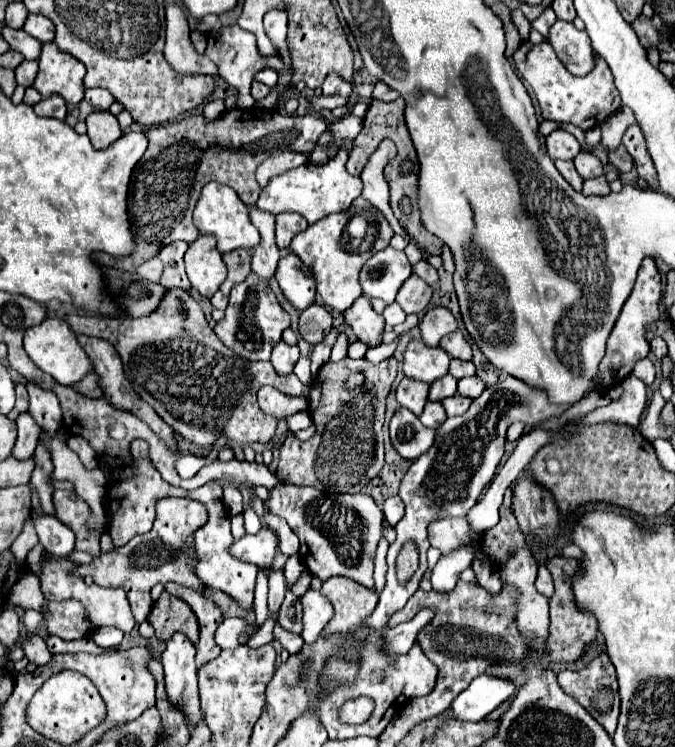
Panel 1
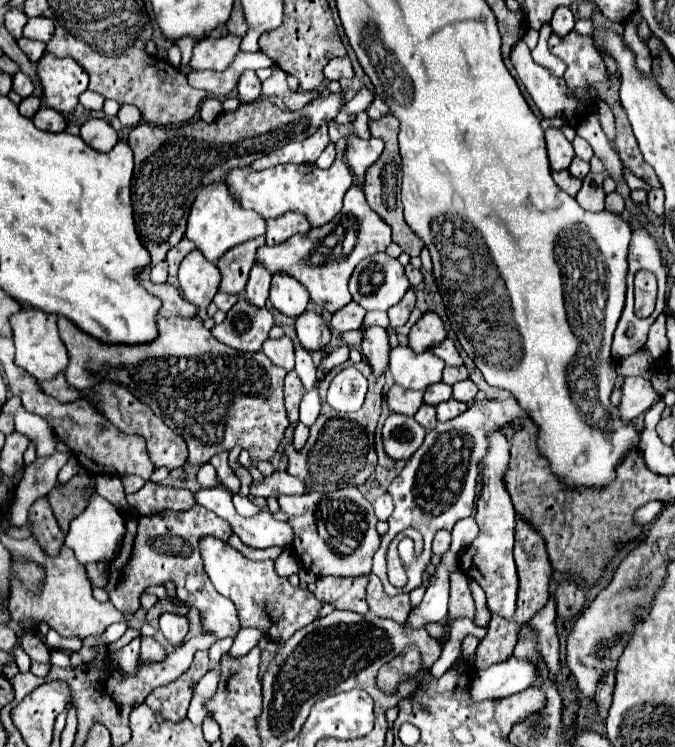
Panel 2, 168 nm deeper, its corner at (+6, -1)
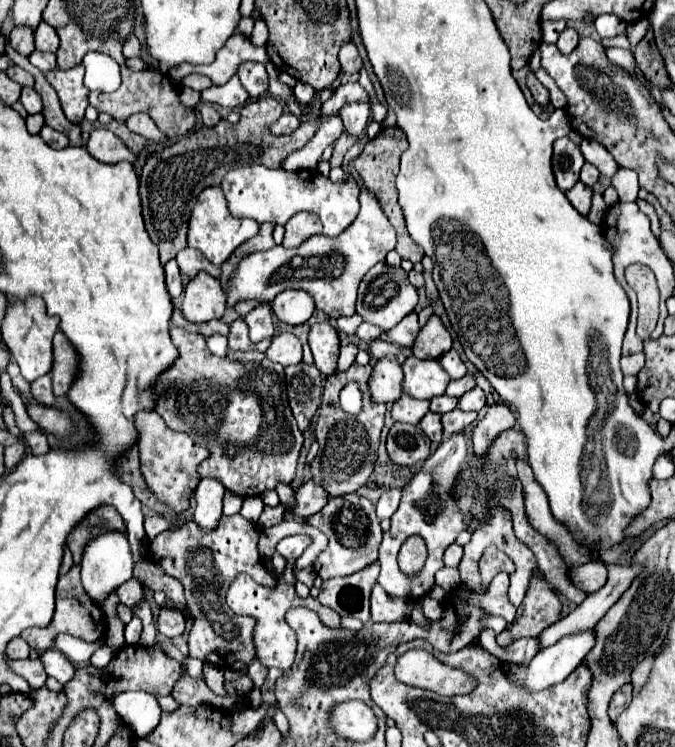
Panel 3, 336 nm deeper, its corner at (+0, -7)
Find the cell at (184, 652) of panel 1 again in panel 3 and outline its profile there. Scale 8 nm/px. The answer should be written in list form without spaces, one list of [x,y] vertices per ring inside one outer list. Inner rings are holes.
[[[163,606],[161,612],[159,612],[159,618],[157,618],[157,630],[159,630],[159,634],[163,634],[167,638],[179,636],[185,630],[183,614],[179,610],[175,610],[175,608]]]

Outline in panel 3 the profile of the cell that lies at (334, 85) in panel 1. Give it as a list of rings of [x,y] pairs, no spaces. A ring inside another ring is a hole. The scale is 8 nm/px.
[[[347,42],[341,46],[339,52],[339,62],[341,62],[341,70],[347,74],[357,74],[361,68],[361,56],[357,52],[357,46],[353,42]]]

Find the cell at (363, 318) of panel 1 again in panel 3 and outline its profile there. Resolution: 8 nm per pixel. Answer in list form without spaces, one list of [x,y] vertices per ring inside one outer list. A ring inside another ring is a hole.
[[[385,356],[373,368],[369,378],[371,400],[377,404],[393,404],[403,392],[403,372],[395,356]]]

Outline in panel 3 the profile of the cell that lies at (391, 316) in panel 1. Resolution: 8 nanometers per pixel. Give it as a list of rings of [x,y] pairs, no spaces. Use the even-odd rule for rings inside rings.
[[[361,322],[361,326],[359,326],[357,332],[355,332],[355,336],[357,336],[359,340],[363,340],[363,342],[371,342],[371,340],[379,338],[379,334],[381,334],[381,330],[379,330],[377,326],[367,324],[367,322]]]

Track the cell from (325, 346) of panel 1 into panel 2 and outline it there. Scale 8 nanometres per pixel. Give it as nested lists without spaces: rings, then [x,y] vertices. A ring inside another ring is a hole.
[[[349,302],[345,308],[341,308],[333,314],[330,327],[339,333],[347,332],[347,330],[359,330],[363,324],[363,316],[365,316],[365,308],[361,308],[355,302]]]

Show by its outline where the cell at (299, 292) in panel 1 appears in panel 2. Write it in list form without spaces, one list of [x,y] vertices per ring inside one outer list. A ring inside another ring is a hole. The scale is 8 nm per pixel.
[[[277,272],[271,280],[271,296],[269,296],[273,308],[277,308],[285,316],[297,318],[301,312],[305,312],[305,306],[309,302],[309,292],[305,292],[305,286],[293,276],[285,276],[285,272]]]

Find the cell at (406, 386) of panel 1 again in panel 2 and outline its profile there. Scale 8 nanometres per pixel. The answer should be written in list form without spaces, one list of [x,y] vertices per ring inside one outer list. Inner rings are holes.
[[[393,384],[387,394],[387,404],[393,412],[413,416],[419,410],[419,406],[423,404],[423,392],[407,390],[407,388],[401,388],[399,384]]]

